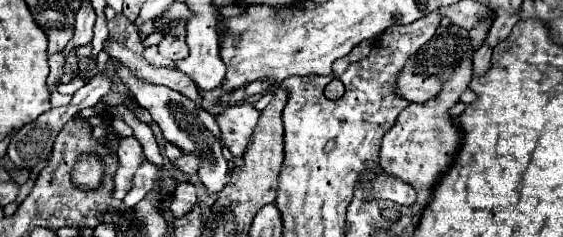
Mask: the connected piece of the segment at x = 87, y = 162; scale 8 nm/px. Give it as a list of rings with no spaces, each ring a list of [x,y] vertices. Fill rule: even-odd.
[[[93,154],[79,158],[73,170],[75,186],[79,186],[81,190],[95,190],[101,178],[103,178],[103,162],[99,162],[99,158],[95,158]]]

